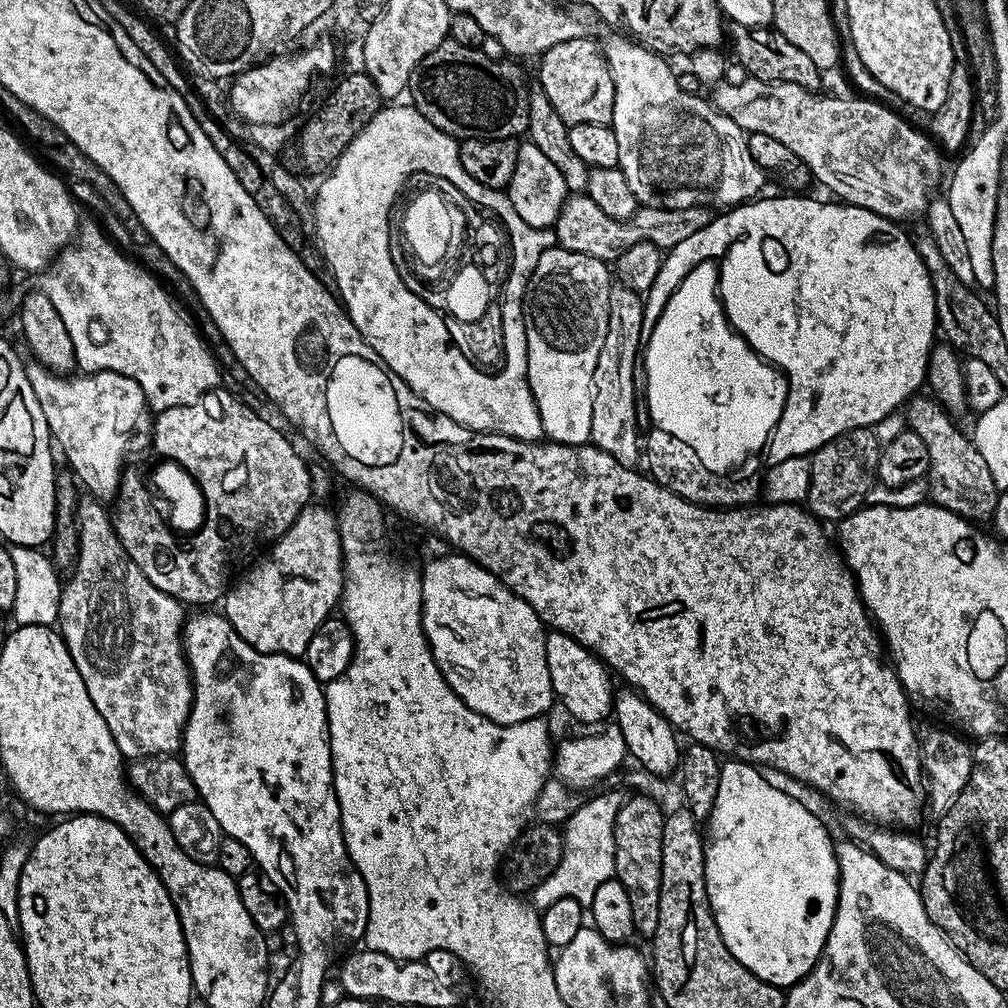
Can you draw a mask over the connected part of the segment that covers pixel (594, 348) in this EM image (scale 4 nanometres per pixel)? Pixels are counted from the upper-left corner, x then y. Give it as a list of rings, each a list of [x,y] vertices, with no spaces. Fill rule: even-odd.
[[[550,246],[540,255],[528,279],[522,305],[522,323],[528,347],[528,385],[542,418],[544,436],[553,444],[586,444],[591,441],[594,366],[598,366],[598,354],[602,351],[602,342],[606,342],[606,322],[610,322],[610,290],[613,283],[613,273],[605,261],[559,246]]]

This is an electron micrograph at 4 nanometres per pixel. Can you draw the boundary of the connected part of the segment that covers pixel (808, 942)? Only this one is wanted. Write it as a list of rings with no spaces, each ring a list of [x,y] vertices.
[[[728,758],[721,763],[720,781],[718,782],[718,798],[714,798],[714,810],[706,821],[706,835],[704,836],[704,877],[706,878],[706,894],[716,919],[718,930],[722,934],[722,942],[756,976],[762,976],[766,982],[777,986],[791,986],[797,984],[803,976],[807,976],[824,952],[824,944],[832,929],[836,917],[836,903],[840,897],[840,863],[836,861],[836,844],[830,833],[824,829],[824,824],[804,804],[798,800],[792,801],[791,794],[786,792],[772,792],[768,780],[763,776],[757,765],[749,764],[735,758]]]

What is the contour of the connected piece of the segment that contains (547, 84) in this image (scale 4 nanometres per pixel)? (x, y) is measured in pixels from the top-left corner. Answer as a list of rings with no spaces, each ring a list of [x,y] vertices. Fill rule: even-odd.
[[[581,34],[566,42],[558,42],[544,51],[538,60],[540,63],[538,83],[546,94],[546,98],[550,98],[550,106],[554,106],[554,110],[558,110],[558,118],[562,118],[564,124],[571,126],[594,122],[595,124],[611,125],[614,110],[614,78],[610,78],[608,62],[604,59],[601,45],[587,40],[586,36]]]

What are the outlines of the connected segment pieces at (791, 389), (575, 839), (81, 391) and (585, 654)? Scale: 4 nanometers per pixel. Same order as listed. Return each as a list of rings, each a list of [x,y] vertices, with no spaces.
[[[788,194],[792,196],[768,196],[765,200],[761,198],[753,199],[751,202],[741,202],[735,206],[729,207],[724,212],[717,215],[706,226],[702,226],[702,230],[698,230],[698,234],[690,234],[690,238],[686,238],[686,242],[678,242],[678,246],[667,249],[662,266],[658,270],[658,278],[654,278],[654,286],[646,294],[646,304],[649,309],[653,308],[653,313],[659,314],[666,306],[666,302],[670,302],[670,298],[674,294],[674,290],[678,290],[678,286],[682,286],[682,278],[686,278],[686,274],[690,274],[690,270],[694,270],[694,266],[698,266],[702,262],[707,260],[715,261],[716,256],[724,256],[721,260],[718,260],[718,267],[720,269],[720,300],[724,303],[724,313],[728,316],[728,321],[732,323],[732,329],[734,329],[739,336],[744,337],[744,341],[748,343],[751,348],[757,350],[765,350],[764,348],[776,348],[776,357],[774,357],[774,363],[777,368],[783,372],[784,377],[788,379],[788,397],[784,403],[784,409],[782,414],[778,418],[778,422],[774,426],[771,436],[768,437],[768,443],[766,445],[766,453],[768,452],[767,463],[774,465],[776,463],[785,462],[787,459],[794,458],[795,456],[811,457],[813,452],[817,452],[823,444],[830,442],[834,438],[838,438],[844,432],[849,432],[855,428],[872,428],[875,425],[881,424],[886,417],[899,413],[901,409],[907,405],[908,401],[913,396],[917,395],[925,387],[928,378],[928,359],[931,357],[931,352],[934,345],[938,340],[938,325],[936,322],[936,303],[934,302],[934,286],[930,282],[930,272],[926,270],[926,266],[922,262],[922,258],[918,258],[918,250],[914,250],[912,245],[912,237],[906,231],[903,232],[901,225],[894,220],[887,220],[885,216],[879,216],[874,214],[870,210],[865,208],[859,208],[853,204],[846,204],[843,202],[832,202],[836,204],[827,204],[824,200],[811,200],[810,197],[804,196],[808,194]]]
[[[604,792],[601,796],[592,796],[583,801],[579,810],[563,825],[564,853],[562,862],[534,890],[534,904],[537,909],[548,908],[558,898],[574,898],[578,903],[588,906],[594,898],[594,892],[602,882],[613,879],[616,874],[614,862],[614,822],[622,796],[616,792]]]
[[[35,362],[29,363],[27,369],[30,386],[42,406],[42,414],[46,414],[48,432],[55,447],[64,451],[72,475],[93,500],[111,501],[120,487],[128,439],[132,432],[147,429],[150,424],[150,409],[142,386],[117,372],[67,376]]]
[[[549,631],[544,641],[546,666],[550,670],[550,682],[558,704],[584,724],[607,721],[614,712],[614,687],[612,688],[613,677],[604,661],[564,632]]]

